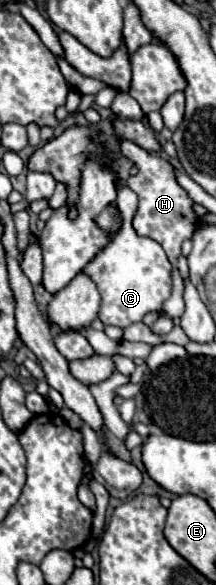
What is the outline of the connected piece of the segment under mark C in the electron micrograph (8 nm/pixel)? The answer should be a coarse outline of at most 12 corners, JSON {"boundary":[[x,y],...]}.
{"boundary":[[119,189],[119,233],[83,273],[99,319],[125,329],[163,309],[171,263],[133,231],[137,195]]}

